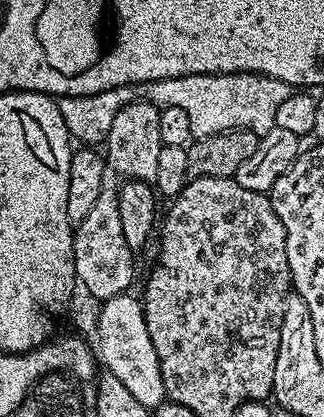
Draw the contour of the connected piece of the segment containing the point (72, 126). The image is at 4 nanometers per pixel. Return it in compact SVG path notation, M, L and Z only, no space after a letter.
M203 73L147 81L142 89L139 85L123 85L89 97L61 97L59 102L62 123L66 123L68 135L73 142L96 147L107 138L114 115L118 115L126 103L137 100L141 93L161 109L182 107L182 111L186 111L186 116L190 118L193 138L199 139L231 129L248 129L257 135L268 133L276 128L278 107L293 92L293 86L282 79L261 73Z

